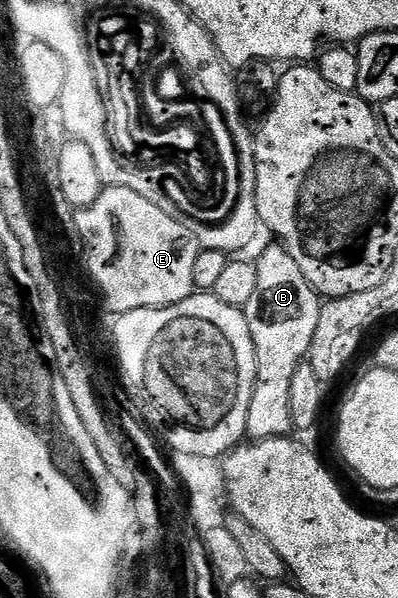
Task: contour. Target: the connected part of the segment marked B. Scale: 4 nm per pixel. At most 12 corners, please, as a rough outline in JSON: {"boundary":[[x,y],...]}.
{"boundary":[[273,242],[243,309],[257,351],[253,442],[294,431],[291,382],[323,303]]}

